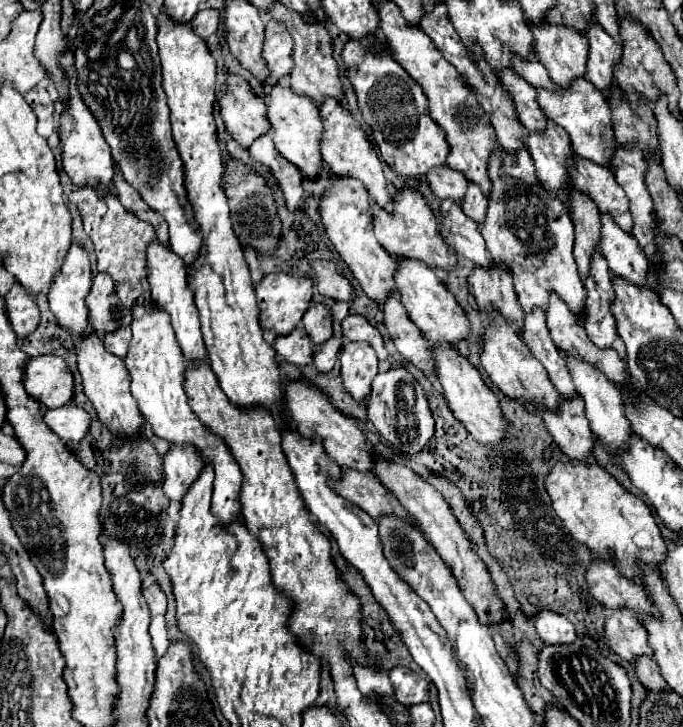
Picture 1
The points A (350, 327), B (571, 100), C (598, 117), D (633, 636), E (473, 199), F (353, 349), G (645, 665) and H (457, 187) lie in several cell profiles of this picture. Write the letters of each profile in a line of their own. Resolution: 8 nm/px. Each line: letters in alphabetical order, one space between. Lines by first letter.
A
B C
D
E
F
G
H

